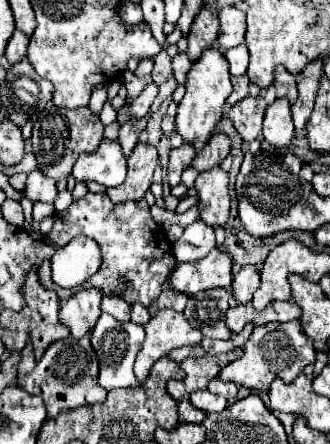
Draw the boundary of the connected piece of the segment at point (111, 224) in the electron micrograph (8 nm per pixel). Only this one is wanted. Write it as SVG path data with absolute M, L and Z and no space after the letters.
M87 193L83 199L73 201L67 211L55 213L55 225L51 233L45 237L45 241L53 249L61 249L65 243L69 243L77 235L91 237L99 243L101 253L103 253L103 269L99 269L97 275L89 277L83 285L75 289L63 289L55 285L51 279L51 261L43 261L39 267L43 285L55 289L61 299L71 297L81 289L99 287L103 289L105 295L123 295L131 305L141 301L145 307L149 307L161 295L163 283L171 275L177 263L175 257L171 255L171 245L161 233L159 225L153 221L145 199L115 205L107 197L107 193Z

